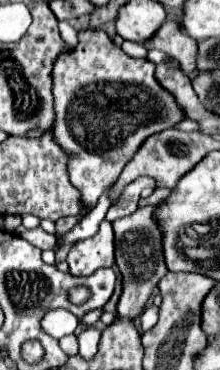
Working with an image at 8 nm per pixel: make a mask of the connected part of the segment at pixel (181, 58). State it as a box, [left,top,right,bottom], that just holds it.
[145,21,197,75]

